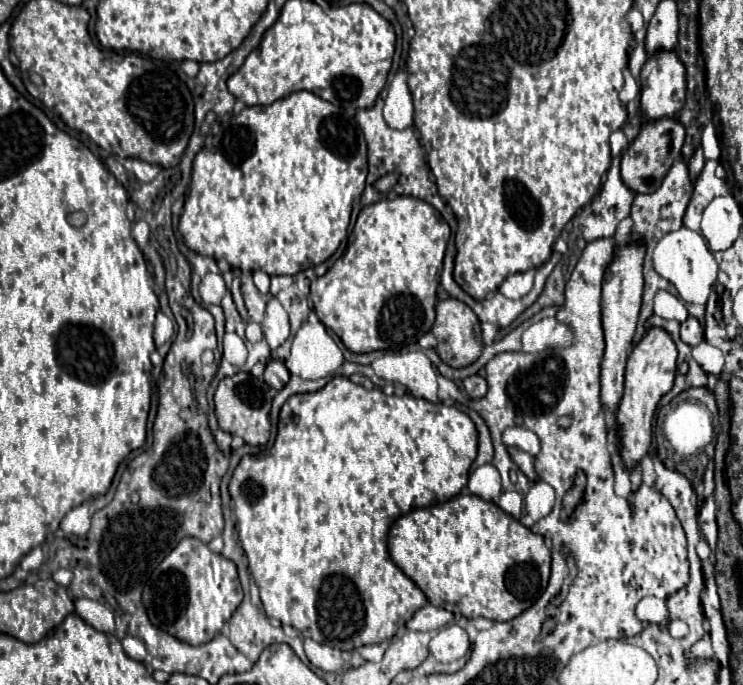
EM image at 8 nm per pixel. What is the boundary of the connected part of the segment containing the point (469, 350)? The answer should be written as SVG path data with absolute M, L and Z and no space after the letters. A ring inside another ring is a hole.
M444 299L436 305L436 318L432 333L438 339L438 347L436 351L440 353L440 359L444 363L448 363L450 367L468 367L472 365L480 353L482 353L482 331L480 331L480 321L476 317L476 313L462 301L458 299Z

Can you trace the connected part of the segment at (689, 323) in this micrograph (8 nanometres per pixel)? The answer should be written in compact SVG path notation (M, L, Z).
M688 317L682 325L680 325L680 337L682 337L682 341L684 343L688 343L688 345L698 345L702 339L704 339L704 331L702 331L702 327L700 327L700 323L698 323L698 319L696 317Z

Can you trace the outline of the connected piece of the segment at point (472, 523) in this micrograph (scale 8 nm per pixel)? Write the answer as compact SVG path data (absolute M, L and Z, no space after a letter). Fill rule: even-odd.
M460 493L450 501L412 509L402 515L390 529L388 547L392 561L426 593L432 605L440 605L468 619L486 617L492 621L510 621L544 593L550 577L550 549L544 537L532 533L496 503L484 501L472 493Z

